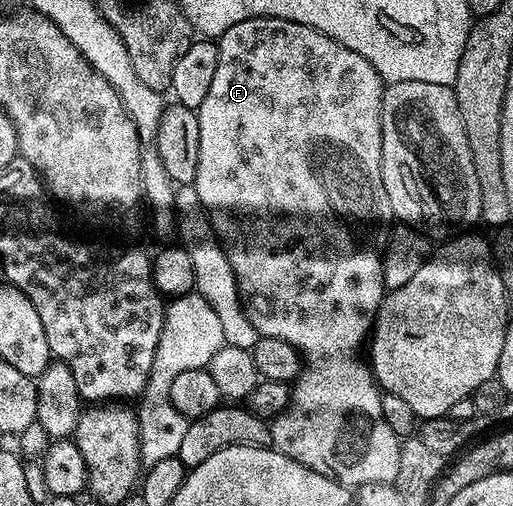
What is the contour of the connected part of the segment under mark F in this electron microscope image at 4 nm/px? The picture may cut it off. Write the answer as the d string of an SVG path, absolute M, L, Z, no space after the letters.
M255 16L249 20L238 22L234 26L230 26L230 30L226 30L218 38L218 70L214 70L214 82L210 82L210 91L207 92L202 106L198 109L200 117L200 141L198 142L198 174L196 175L196 183L194 185L200 204L204 207L205 213L212 225L213 233L217 240L224 248L226 258L230 262L230 266L236 275L236 285L240 291L240 299L244 302L244 310L247 312L250 322L254 325L257 332L261 336L269 336L270 338L278 338L282 342L290 342L292 346L301 350L305 355L312 356L314 366L308 367L300 374L295 381L294 391L292 394L292 403L282 415L271 421L272 430L271 447L275 448L286 458L290 458L294 462L298 462L302 466L306 466L310 470L314 470L318 474L322 474L331 480L337 480L339 484L343 484L349 490L361 488L366 482L382 482L383 484L393 483L398 474L399 452L402 443L401 437L394 434L394 430L390 430L390 426L386 426L386 418L382 418L382 395L381 389L378 387L375 379L370 373L369 367L359 364L356 361L356 346L363 340L365 341L366 333L372 326L376 317L376 311L380 309L380 303L384 300L386 289L384 286L384 270L382 258L379 249L376 250L376 235L380 232L380 223L384 220L384 212L386 216L386 201L384 198L384 187L382 186L382 174L380 173L380 162L382 160L380 138L380 100L384 97L385 81L381 80L380 75L374 70L374 66L370 66L370 62L366 62L366 58L362 58L362 54L354 54L354 50L350 50L346 46L342 46L333 38L322 34L318 30L314 30L310 26L302 26L298 22L290 22L282 18L270 18L269 16Z

